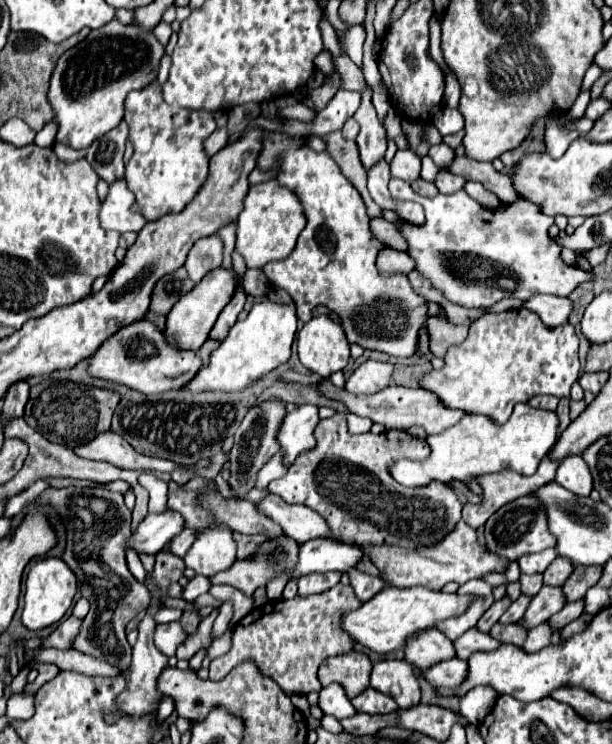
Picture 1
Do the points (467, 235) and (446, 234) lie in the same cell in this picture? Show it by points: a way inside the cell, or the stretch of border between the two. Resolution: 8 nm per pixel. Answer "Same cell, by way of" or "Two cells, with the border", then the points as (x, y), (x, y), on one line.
Same cell, by way of (456, 232)

